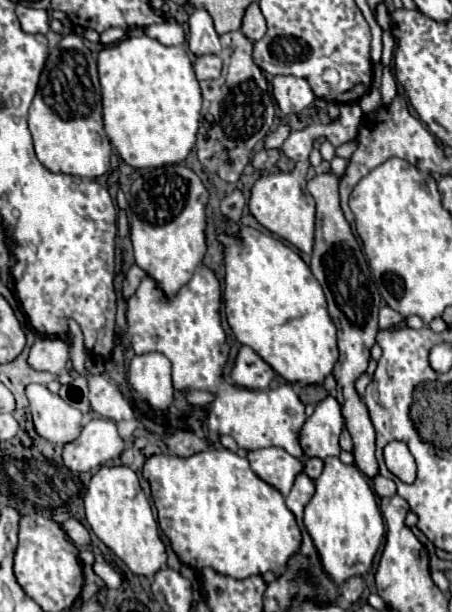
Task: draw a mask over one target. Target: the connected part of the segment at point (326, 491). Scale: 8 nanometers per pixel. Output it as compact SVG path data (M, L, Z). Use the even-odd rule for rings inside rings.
M327 457L323 473L315 481L315 495L305 507L305 527L315 541L325 571L335 583L353 575L365 575L385 535L383 517L369 481L355 465L345 465L339 457Z

